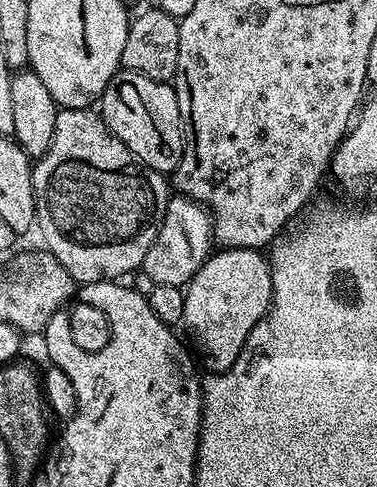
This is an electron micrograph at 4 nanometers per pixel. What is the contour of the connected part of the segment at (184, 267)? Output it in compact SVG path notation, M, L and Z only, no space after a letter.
M175 195L165 207L157 239L149 247L141 266L141 273L148 277L151 285L186 286L197 275L213 252L213 218L204 206L191 197Z

